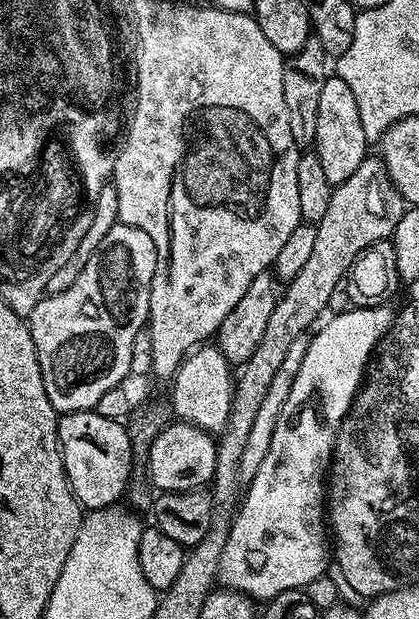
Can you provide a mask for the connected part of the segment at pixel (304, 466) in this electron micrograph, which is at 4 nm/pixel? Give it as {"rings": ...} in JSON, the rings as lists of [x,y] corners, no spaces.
{"rings":[[[387,303],[352,307],[343,314],[328,316],[328,321],[310,334],[311,342],[305,351],[305,359],[301,359],[301,371],[297,371],[297,379],[293,379],[293,387],[289,391],[289,399],[285,399],[281,407],[281,415],[277,415],[277,427],[273,427],[273,440],[269,442],[269,455],[265,455],[261,467],[257,467],[257,475],[253,475],[246,486],[241,504],[234,514],[229,539],[221,553],[217,578],[220,586],[236,589],[256,602],[266,603],[281,595],[281,591],[306,590],[309,583],[326,574],[329,566],[329,525],[325,520],[325,482],[329,477],[331,452],[335,450],[335,437],[351,409],[355,392],[363,384],[365,370],[384,334],[395,324],[396,314],[393,309],[391,313],[391,307]]]}

